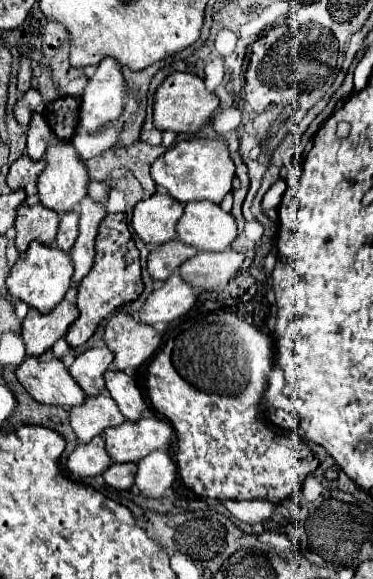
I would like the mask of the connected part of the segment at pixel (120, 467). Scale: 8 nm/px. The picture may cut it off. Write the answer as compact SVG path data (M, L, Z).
M113 463L105 473L103 479L113 489L131 489L135 483L137 463Z

